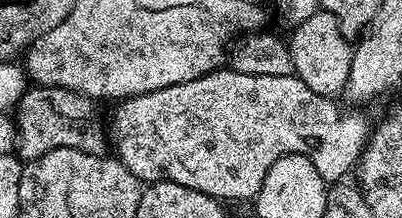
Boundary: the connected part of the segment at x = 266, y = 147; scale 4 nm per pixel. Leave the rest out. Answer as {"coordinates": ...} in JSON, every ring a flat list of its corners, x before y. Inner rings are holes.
{"coordinates":[[219,69,196,77,192,81,184,81,180,85,168,85,164,89,156,89,149,91,143,95,132,95,129,99,121,100,117,104,118,107,114,111,114,120,109,120,108,131,112,136,112,147,116,152,116,158,131,171,134,176,143,184,152,183,175,183,176,185,184,185,188,189,196,189,205,195,211,195,212,198,219,201,227,201,226,199,248,199,253,200,257,195,262,184,264,184,265,174,268,169,272,168,280,157,285,154,303,154,304,157,311,159,312,164,319,170,320,177,327,181,342,181,347,178,346,175,355,170,358,162,358,156,361,155,363,147,366,146,366,140,371,134,371,124,366,124,366,119,361,115,361,110,350,109,354,111,341,111,334,104,333,98,325,95,318,95,312,89,308,89,308,85,304,85,304,81,300,81,298,76,281,75,280,77,260,77,252,73,240,73,233,69]]}

